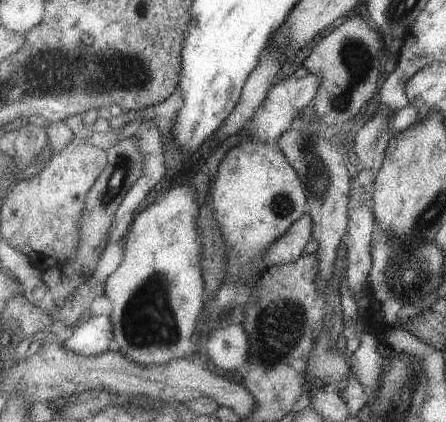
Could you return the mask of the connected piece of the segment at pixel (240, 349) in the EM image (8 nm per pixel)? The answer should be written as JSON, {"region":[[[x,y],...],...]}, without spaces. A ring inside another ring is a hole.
{"region":[[[242,324],[217,327],[209,336],[204,351],[208,363],[224,370],[235,370],[236,366],[249,361],[249,338]]]}

